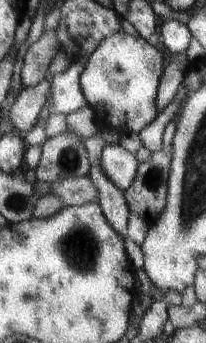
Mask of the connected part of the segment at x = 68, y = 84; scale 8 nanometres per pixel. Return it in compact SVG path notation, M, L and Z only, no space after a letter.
M86 58L71 62L69 69L51 78L49 114L60 113L67 116L88 106L81 88L82 72L86 69L87 62Z

